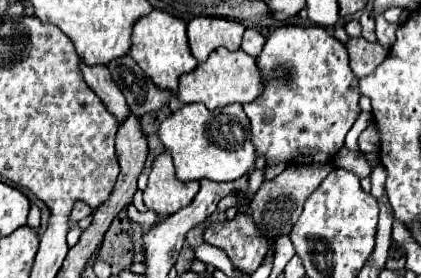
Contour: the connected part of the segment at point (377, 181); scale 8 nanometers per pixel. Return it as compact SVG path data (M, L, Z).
M378 164L378 166L372 170L370 182L372 182L370 194L372 194L376 200L380 200L380 198L384 196L384 190L386 190L386 170L384 170L382 164Z

